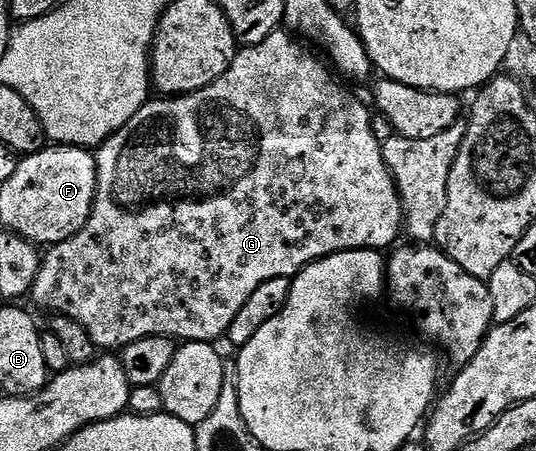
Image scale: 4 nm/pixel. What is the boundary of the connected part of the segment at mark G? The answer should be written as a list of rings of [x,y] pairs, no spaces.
[[[281,28],[270,32],[270,36],[266,36],[266,40],[262,40],[262,44],[254,44],[253,46],[245,46],[237,49],[230,68],[226,72],[222,72],[222,76],[218,76],[218,80],[214,80],[214,84],[210,84],[198,92],[177,94],[175,96],[156,96],[145,102],[144,107],[138,112],[134,112],[134,116],[130,116],[130,120],[121,130],[114,132],[114,136],[107,138],[95,151],[96,199],[92,205],[90,220],[73,238],[65,242],[59,242],[58,245],[51,247],[51,249],[43,255],[40,271],[32,285],[31,301],[36,301],[42,309],[48,310],[47,312],[61,314],[70,320],[76,320],[82,328],[86,328],[86,332],[90,336],[92,343],[94,343],[97,348],[103,348],[108,352],[119,351],[123,347],[134,344],[134,340],[142,340],[150,336],[162,336],[163,338],[183,340],[184,342],[215,343],[217,341],[216,338],[223,339],[225,335],[227,335],[230,324],[234,324],[234,316],[238,316],[238,311],[241,310],[242,304],[246,304],[246,300],[250,300],[250,296],[253,292],[262,284],[266,284],[266,280],[278,280],[279,278],[291,280],[295,278],[300,271],[305,270],[310,263],[317,262],[320,258],[325,258],[338,252],[346,252],[347,250],[383,251],[385,249],[384,246],[389,245],[388,247],[391,247],[393,245],[391,242],[394,241],[396,237],[401,237],[402,234],[404,205],[400,202],[400,194],[396,190],[396,182],[393,180],[390,168],[384,159],[384,147],[378,140],[374,140],[374,132],[372,131],[373,111],[371,109],[367,110],[367,108],[343,86],[345,83],[341,81],[327,65],[324,67],[311,52],[313,53],[303,41],[297,40],[287,29]]]

